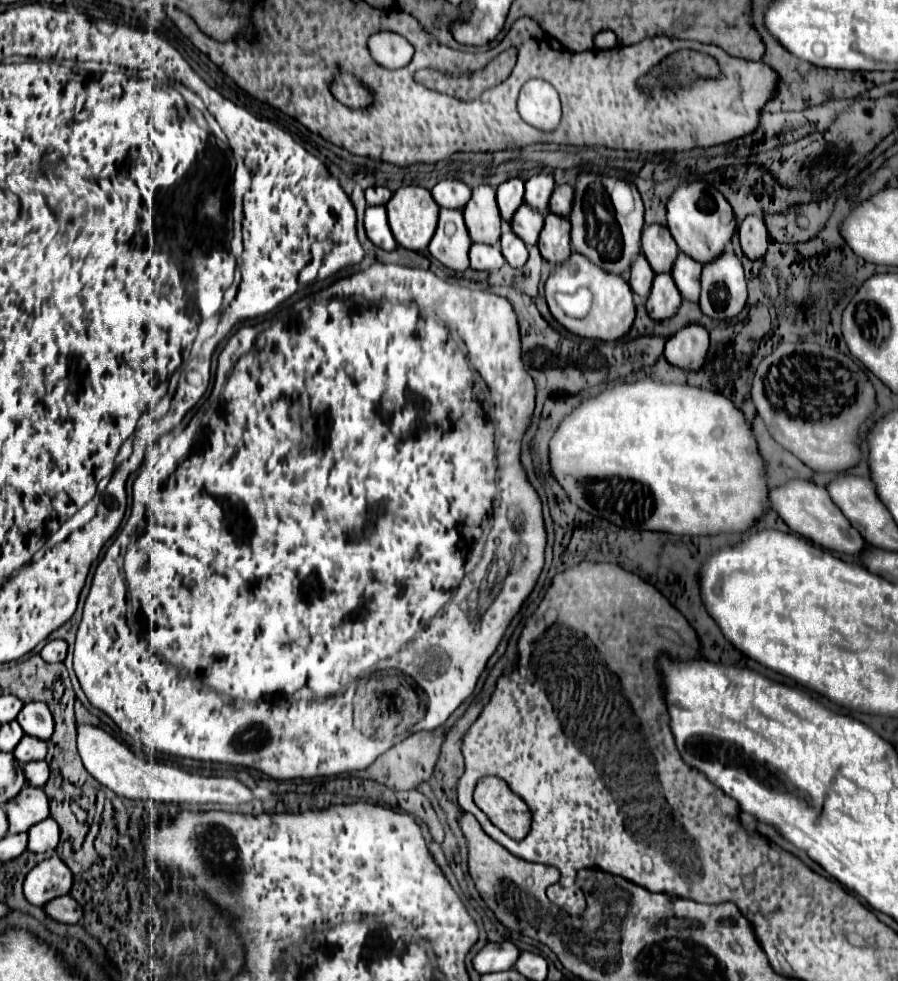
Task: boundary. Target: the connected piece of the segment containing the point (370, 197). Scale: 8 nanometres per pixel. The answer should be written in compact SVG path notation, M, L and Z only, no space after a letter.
M368 188L366 190L366 202L368 206L384 206L390 200L392 192L388 188Z

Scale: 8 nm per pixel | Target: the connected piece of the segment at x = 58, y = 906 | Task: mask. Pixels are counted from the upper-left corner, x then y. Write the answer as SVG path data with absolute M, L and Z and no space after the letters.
M70 894L48 902L44 908L54 920L64 922L64 924L78 924L82 920L82 916L84 916L80 904Z

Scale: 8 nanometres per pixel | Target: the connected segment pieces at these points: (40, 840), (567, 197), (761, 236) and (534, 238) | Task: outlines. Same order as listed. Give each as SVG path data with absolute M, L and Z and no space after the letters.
M48 818L40 824L36 824L34 828L28 830L28 850L30 852L48 852L48 850L56 850L58 840L60 840L60 828L56 824L56 820Z
M556 186L552 200L550 200L550 212L568 218L574 202L574 188L572 186Z
M748 216L738 228L738 236L740 236L742 252L748 260L758 260L766 254L770 238L768 238L768 230L762 218Z
M522 204L512 220L512 232L516 236L520 236L520 240L526 244L526 246L534 246L538 242L538 236L540 236L540 230L544 226L544 218L540 212L528 208L526 204Z

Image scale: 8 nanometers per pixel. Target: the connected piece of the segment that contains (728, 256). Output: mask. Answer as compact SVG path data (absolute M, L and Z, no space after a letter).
M732 250L706 264L702 270L700 310L712 320L730 320L746 306L746 280L740 260Z

